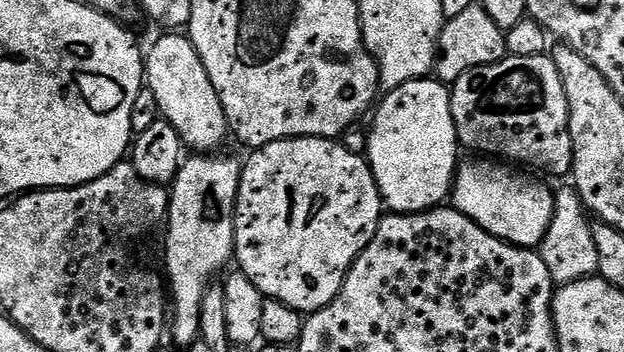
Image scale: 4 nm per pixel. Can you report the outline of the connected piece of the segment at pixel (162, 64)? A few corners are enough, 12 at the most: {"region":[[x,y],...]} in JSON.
{"region":[[183,34],[145,52],[145,84],[184,145],[211,154],[229,129]]}

